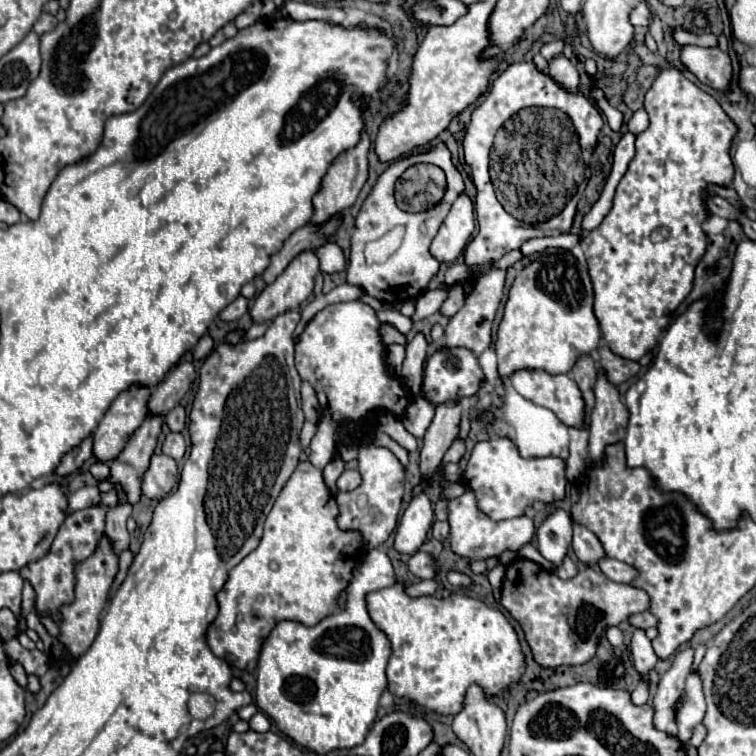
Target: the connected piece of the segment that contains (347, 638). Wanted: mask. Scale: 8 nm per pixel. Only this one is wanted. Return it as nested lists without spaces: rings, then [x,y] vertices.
[[[369,550],[365,558],[357,564],[353,570],[353,578],[349,580],[345,588],[345,608],[337,610],[335,614],[323,618],[315,626],[305,626],[301,622],[283,620],[271,630],[271,634],[265,638],[259,654],[259,666],[257,666],[257,692],[255,700],[257,706],[273,718],[277,728],[287,734],[297,744],[317,752],[327,754],[335,748],[353,748],[359,742],[363,742],[369,726],[373,724],[377,716],[377,704],[387,688],[387,676],[385,668],[391,656],[391,644],[381,632],[375,622],[371,620],[367,612],[365,596],[375,590],[383,590],[389,586],[395,586],[395,574],[391,560],[381,550]]]

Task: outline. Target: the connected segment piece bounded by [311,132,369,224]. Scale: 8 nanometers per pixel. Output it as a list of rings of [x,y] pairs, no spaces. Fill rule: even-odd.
[[[363,132],[363,134],[361,134],[361,142],[359,142],[355,148],[347,150],[345,154],[341,154],[341,156],[331,164],[327,176],[323,178],[321,190],[319,190],[319,192],[315,194],[315,198],[313,198],[315,214],[313,214],[311,222],[323,224],[323,222],[329,220],[333,214],[337,214],[337,212],[341,212],[341,210],[353,206],[353,202],[355,202],[359,190],[363,188],[363,184],[365,184],[365,180],[367,180],[367,150],[369,150],[369,136],[367,136],[367,132]]]

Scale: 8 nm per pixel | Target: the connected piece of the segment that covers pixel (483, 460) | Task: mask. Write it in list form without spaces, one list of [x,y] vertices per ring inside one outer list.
[[[505,436],[477,442],[465,464],[461,480],[475,494],[477,508],[491,520],[509,520],[515,516],[523,516],[525,510],[535,502],[553,504],[557,500],[563,500],[567,488],[563,458],[523,458],[517,446]]]

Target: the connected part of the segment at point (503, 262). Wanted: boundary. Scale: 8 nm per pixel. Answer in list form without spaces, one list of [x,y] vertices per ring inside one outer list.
[[[513,250],[513,252],[505,254],[499,262],[493,262],[493,264],[491,264],[491,268],[509,268],[509,266],[513,266],[517,260],[521,260],[521,258],[523,258],[521,250]]]

